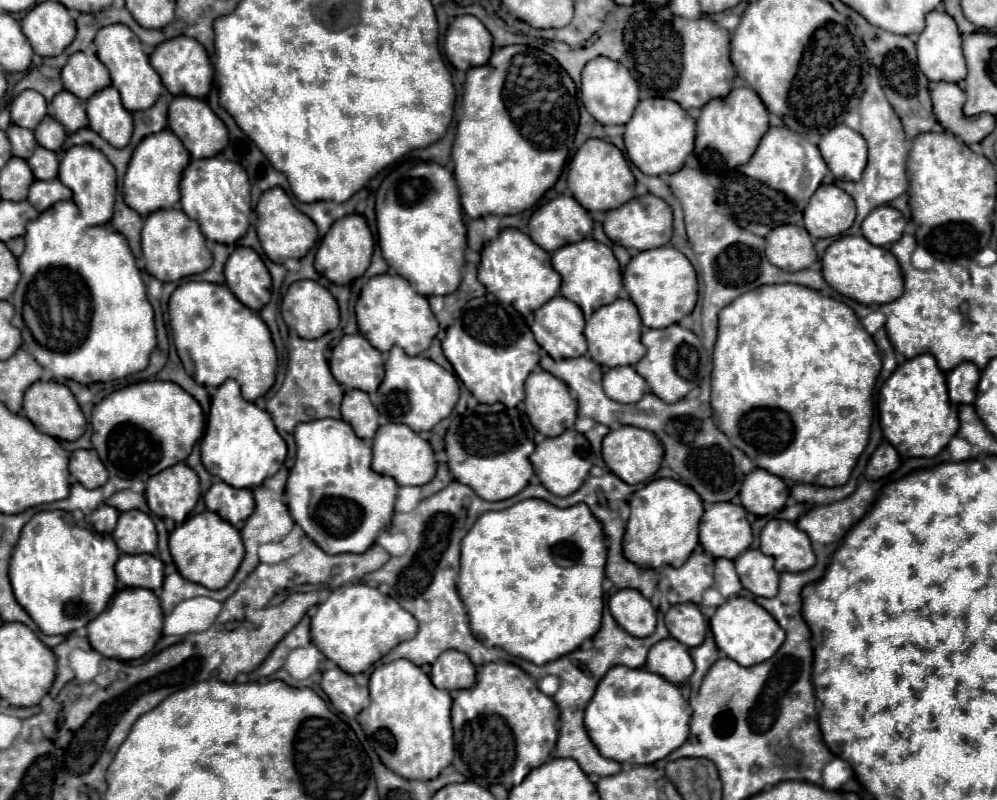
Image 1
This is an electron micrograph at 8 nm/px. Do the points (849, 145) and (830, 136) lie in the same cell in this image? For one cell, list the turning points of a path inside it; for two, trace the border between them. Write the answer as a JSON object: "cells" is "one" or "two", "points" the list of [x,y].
{"cells":"one","points":[[838,146]]}

